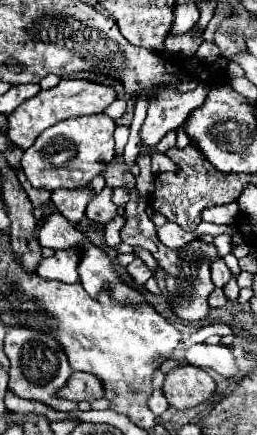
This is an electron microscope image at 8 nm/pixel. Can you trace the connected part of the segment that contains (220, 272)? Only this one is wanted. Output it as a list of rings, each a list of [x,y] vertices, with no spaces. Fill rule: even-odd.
[[[215,260],[215,262],[211,262],[211,278],[213,278],[215,286],[223,288],[223,286],[231,280],[231,276],[233,276],[233,272],[225,266],[223,260]]]

